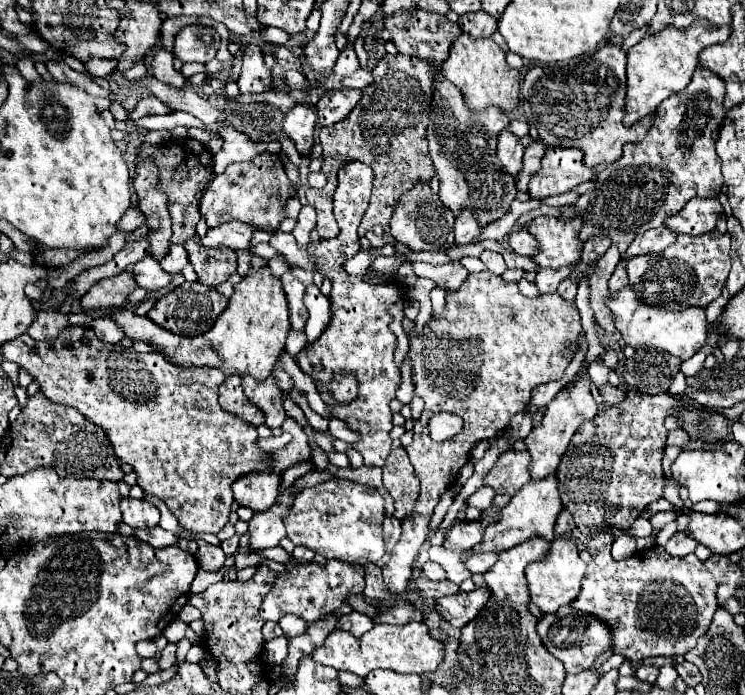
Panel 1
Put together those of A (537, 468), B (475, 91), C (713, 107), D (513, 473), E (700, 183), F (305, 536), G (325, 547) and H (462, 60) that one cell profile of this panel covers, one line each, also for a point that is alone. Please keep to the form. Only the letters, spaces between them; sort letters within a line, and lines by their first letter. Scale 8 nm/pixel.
A
B H
C E
D
F G

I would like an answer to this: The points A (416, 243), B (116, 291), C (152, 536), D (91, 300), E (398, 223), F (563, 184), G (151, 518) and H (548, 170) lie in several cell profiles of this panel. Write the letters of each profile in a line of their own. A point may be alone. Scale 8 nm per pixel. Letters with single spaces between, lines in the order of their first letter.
A E
B D
C
F H
G

